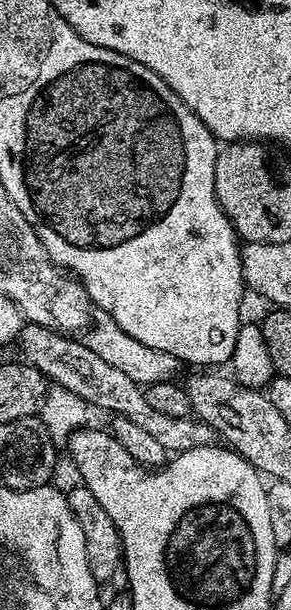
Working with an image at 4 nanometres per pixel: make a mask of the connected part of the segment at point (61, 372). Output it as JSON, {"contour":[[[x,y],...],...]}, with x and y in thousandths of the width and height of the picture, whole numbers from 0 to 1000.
{"contour":[[[107,528],[79,533],[55,556],[55,567],[76,572],[72,585],[120,600],[182,631],[234,636],[234,643],[261,643],[261,649],[289,654],[313,669],[340,666],[351,672],[381,672],[381,680],[436,684],[495,702],[577,741],[653,738],[663,731],[718,731],[739,723],[735,705],[708,692],[684,692],[663,682],[622,685],[560,682],[553,675],[533,675],[509,664],[491,634],[440,623],[426,610],[344,590],[344,584],[330,584],[330,577],[316,577],[316,570],[302,570],[292,559],[268,556],[265,561],[261,556],[268,554]]]}

